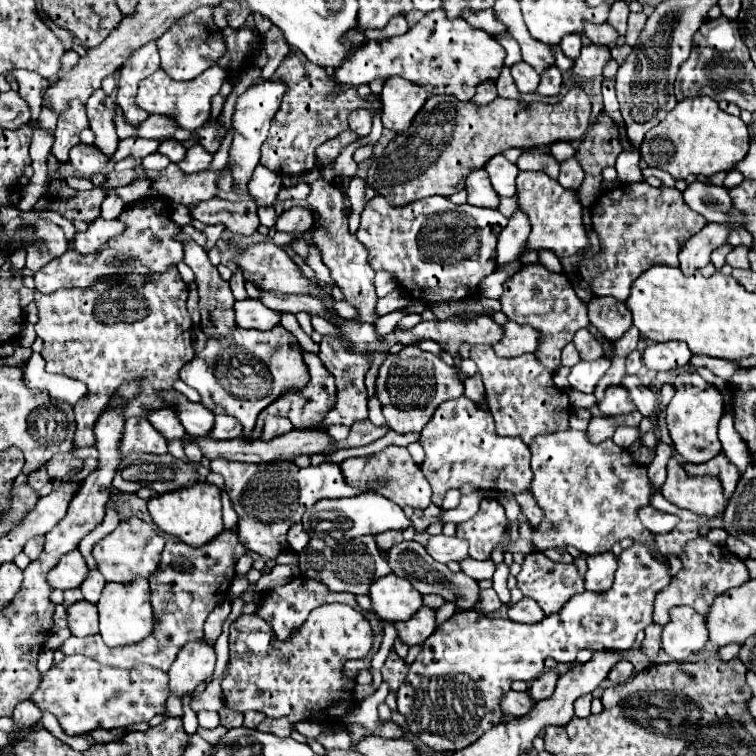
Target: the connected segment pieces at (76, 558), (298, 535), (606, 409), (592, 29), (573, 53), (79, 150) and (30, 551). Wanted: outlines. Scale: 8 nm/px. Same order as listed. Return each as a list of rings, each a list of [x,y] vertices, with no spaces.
[[[72,550],[64,554],[54,568],[48,570],[48,584],[58,590],[68,590],[68,588],[78,588],[82,580],[86,578],[88,566],[86,560],[82,558],[80,550]]]
[[[294,524],[290,530],[288,530],[288,546],[294,550],[294,552],[302,552],[302,548],[308,544],[310,536],[308,532],[302,528],[302,524]]]
[[[608,386],[604,400],[598,404],[600,412],[606,416],[620,416],[620,414],[630,414],[634,412],[634,402],[630,400],[628,392],[622,386]]]
[[[586,20],[584,22],[584,36],[588,36],[594,44],[614,44],[620,34],[608,22],[592,24]]]
[[[570,34],[570,36],[564,36],[564,38],[562,38],[562,42],[560,42],[560,48],[562,48],[562,52],[564,52],[568,58],[578,58],[580,48],[582,48],[580,34]]]
[[[76,144],[70,150],[70,164],[82,174],[82,176],[94,176],[98,172],[106,172],[108,168],[108,156],[94,144]]]
[[[38,536],[38,538],[32,538],[32,540],[28,540],[28,542],[26,542],[24,552],[28,554],[28,558],[30,558],[30,560],[36,560],[36,558],[40,556],[40,552],[44,550],[44,542],[46,542],[46,538],[44,538],[44,536]]]

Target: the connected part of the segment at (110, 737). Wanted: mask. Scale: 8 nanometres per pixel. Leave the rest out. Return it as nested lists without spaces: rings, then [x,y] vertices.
[[[125,728],[113,729],[113,730],[104,730],[98,729],[94,732],[91,732],[91,736],[95,743],[97,742],[111,742],[118,740],[127,733]]]

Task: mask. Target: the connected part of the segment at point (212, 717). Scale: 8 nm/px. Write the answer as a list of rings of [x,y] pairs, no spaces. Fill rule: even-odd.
[[[202,710],[202,712],[198,712],[198,724],[202,728],[216,728],[220,724],[220,720],[218,720],[218,714],[216,712]]]

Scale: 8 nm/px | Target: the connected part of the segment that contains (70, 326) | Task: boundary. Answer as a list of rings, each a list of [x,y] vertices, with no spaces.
[[[170,268],[166,274],[146,276],[144,282],[138,276],[124,276],[120,284],[98,282],[86,290],[72,288],[42,294],[32,288],[38,308],[38,324],[34,328],[44,340],[42,358],[46,360],[46,372],[64,374],[88,386],[86,400],[74,406],[78,426],[74,448],[94,446],[94,422],[122,382],[144,376],[142,392],[132,402],[132,412],[126,412],[126,418],[142,418],[146,410],[166,406],[154,392],[170,390],[180,378],[180,368],[194,358],[192,320],[186,310],[188,296],[182,292],[184,280],[178,270]]]

